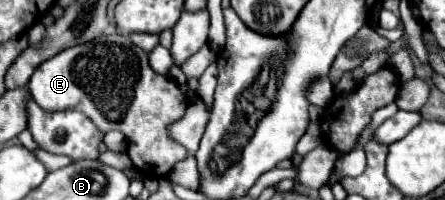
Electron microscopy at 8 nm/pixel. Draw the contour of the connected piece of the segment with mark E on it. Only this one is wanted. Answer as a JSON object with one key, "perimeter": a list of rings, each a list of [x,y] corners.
{"perimeter":[[[121,34],[77,44],[73,48],[67,48],[67,50],[55,54],[53,58],[49,58],[37,66],[37,70],[33,72],[33,76],[27,84],[27,90],[43,110],[49,110],[49,112],[69,110],[69,108],[81,110],[103,132],[121,130],[129,142],[127,154],[133,160],[133,166],[143,176],[155,176],[155,178],[167,176],[177,162],[187,158],[187,148],[173,142],[167,136],[167,126],[185,114],[187,104],[189,104],[187,96],[181,92],[181,88],[177,86],[175,80],[153,72],[153,68],[147,62],[147,52],[143,52],[139,46],[135,46],[129,38],[125,38]]]}

